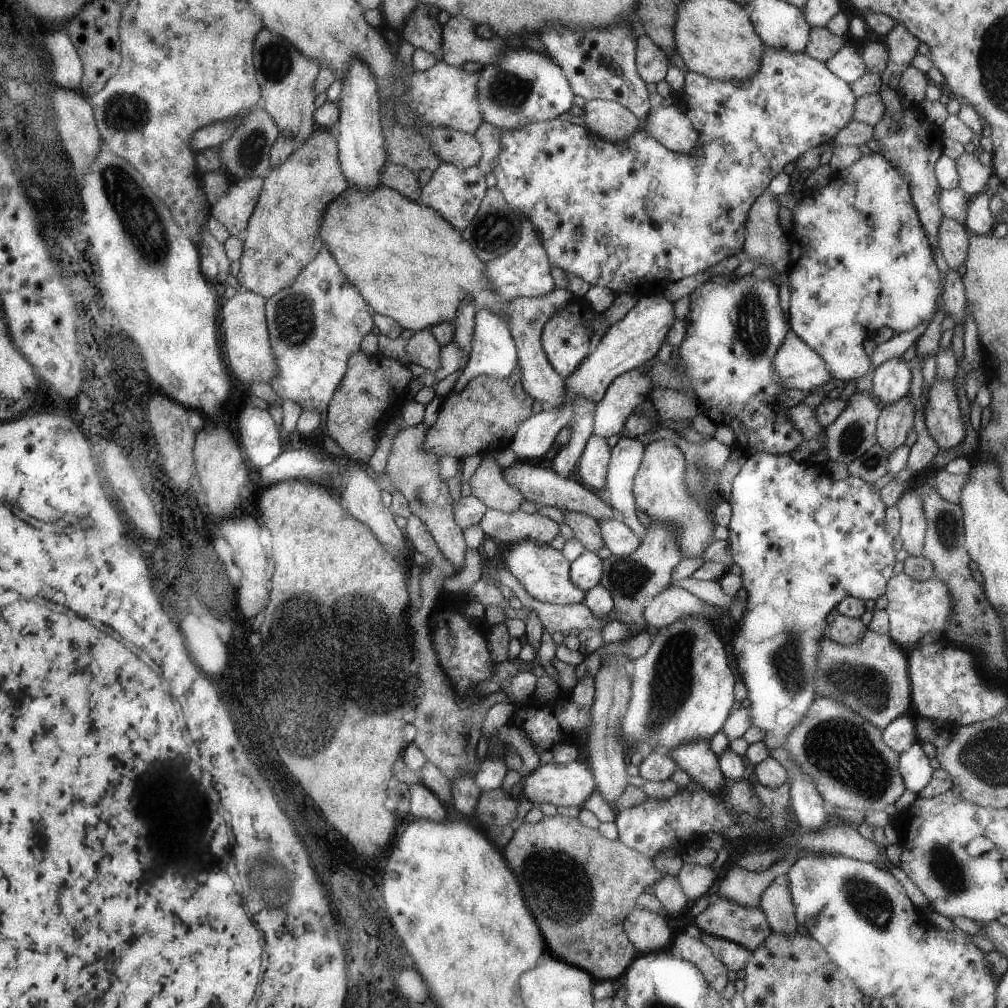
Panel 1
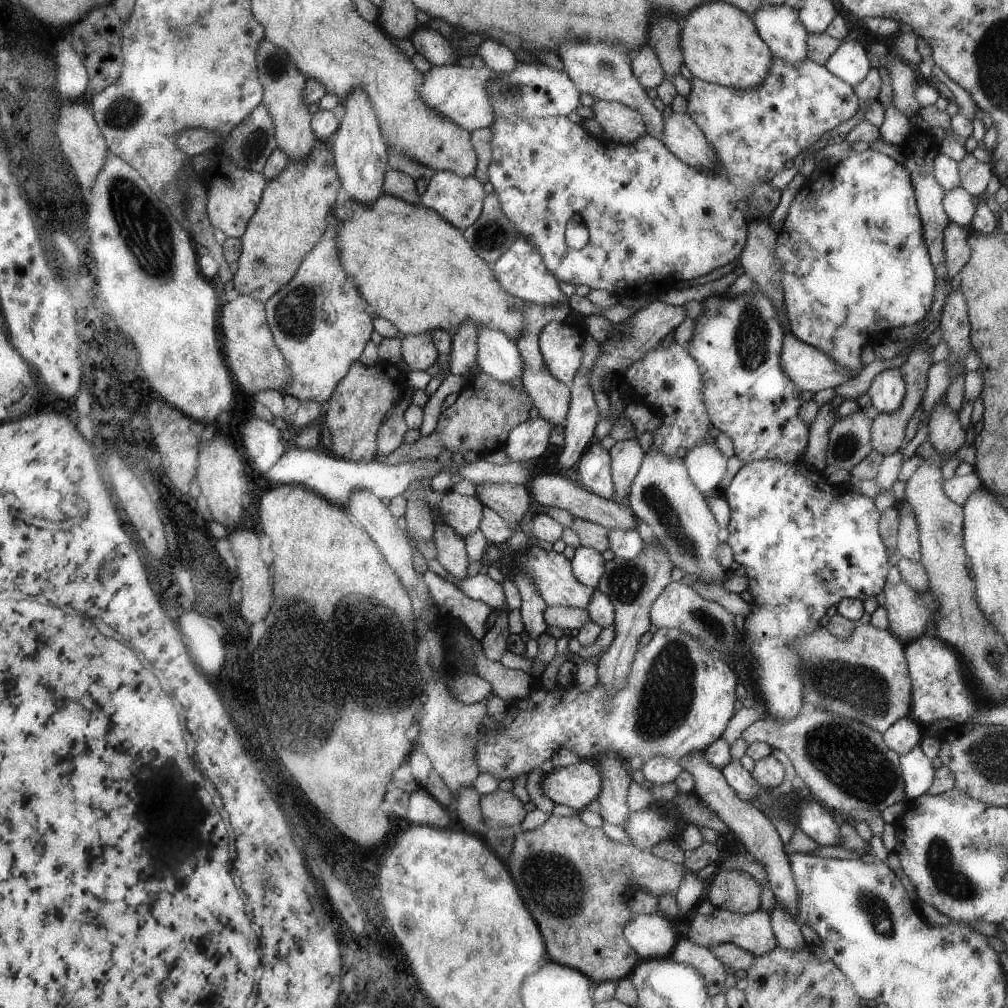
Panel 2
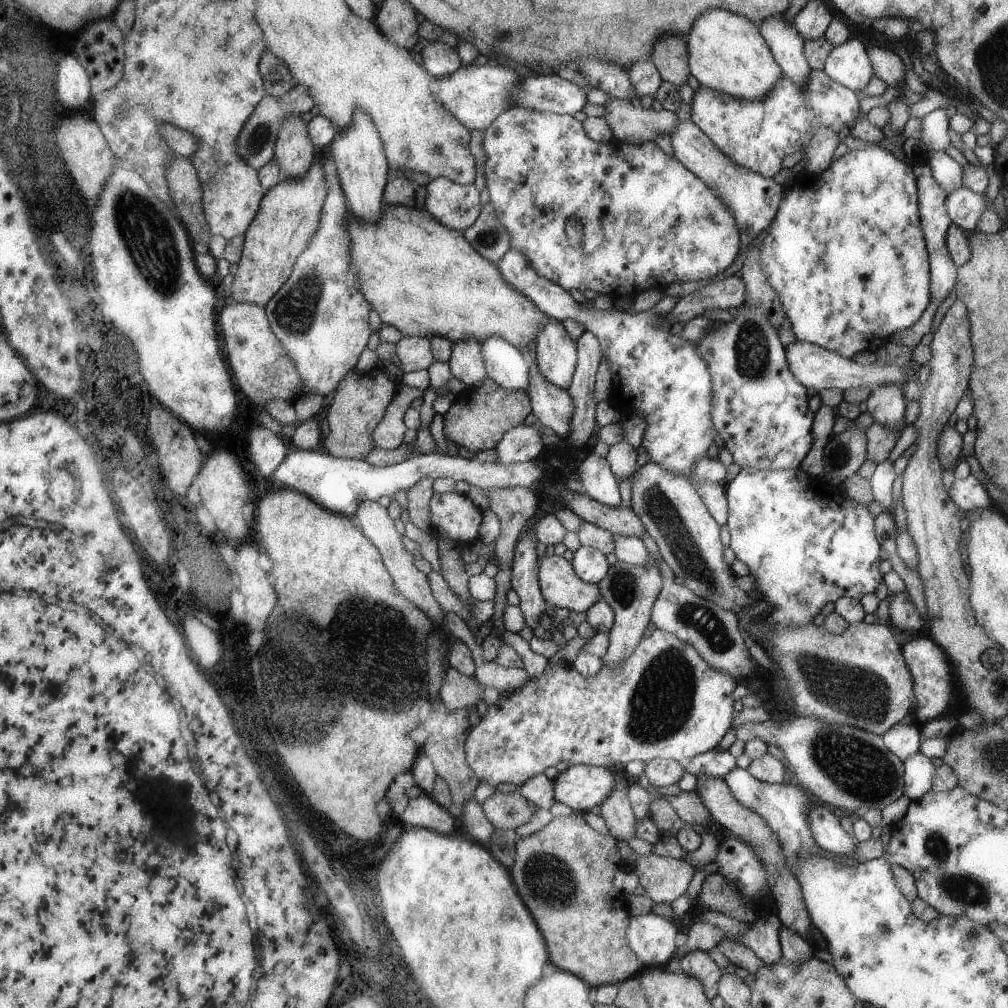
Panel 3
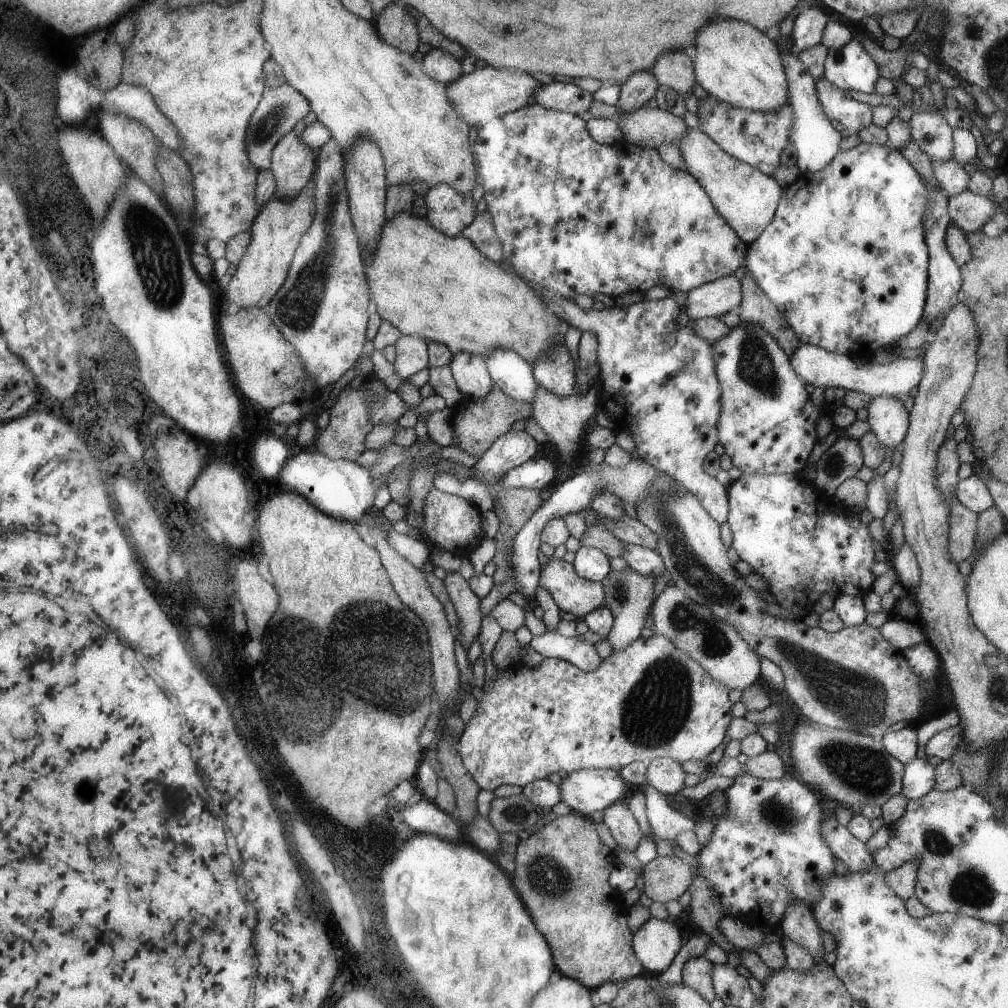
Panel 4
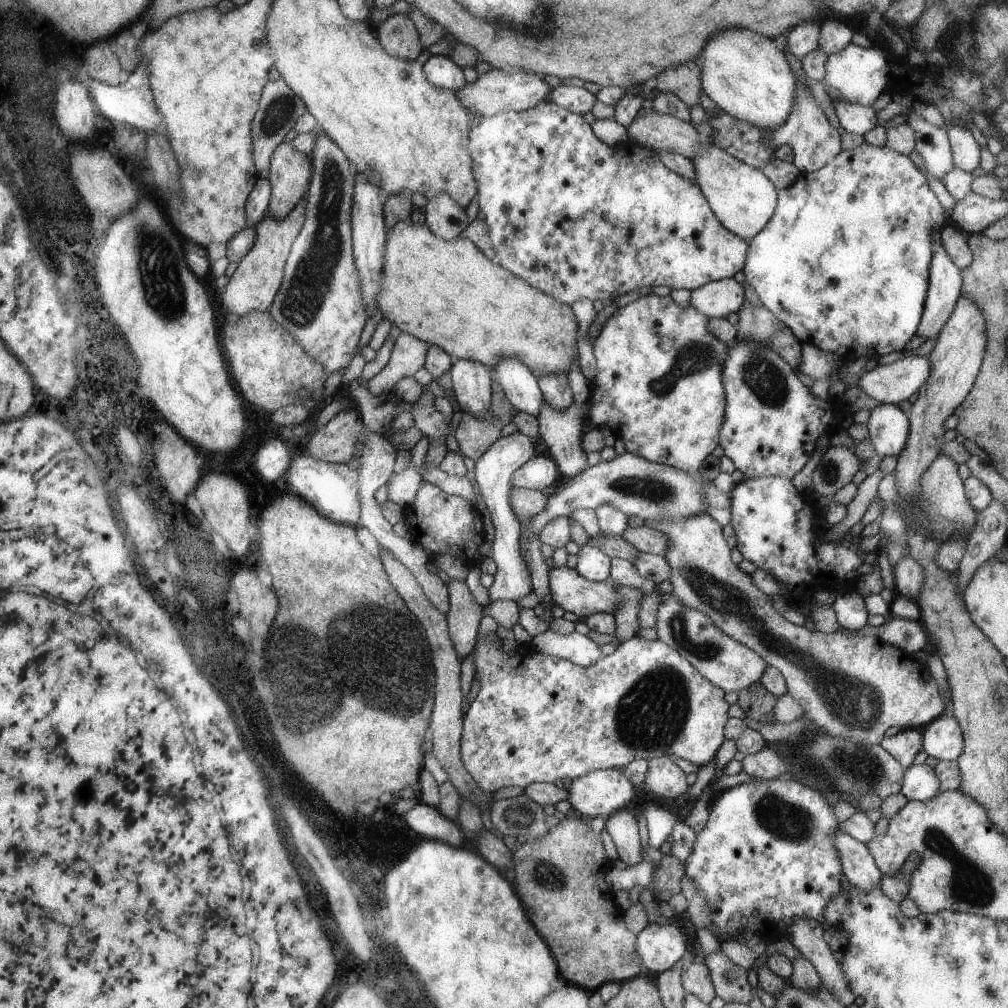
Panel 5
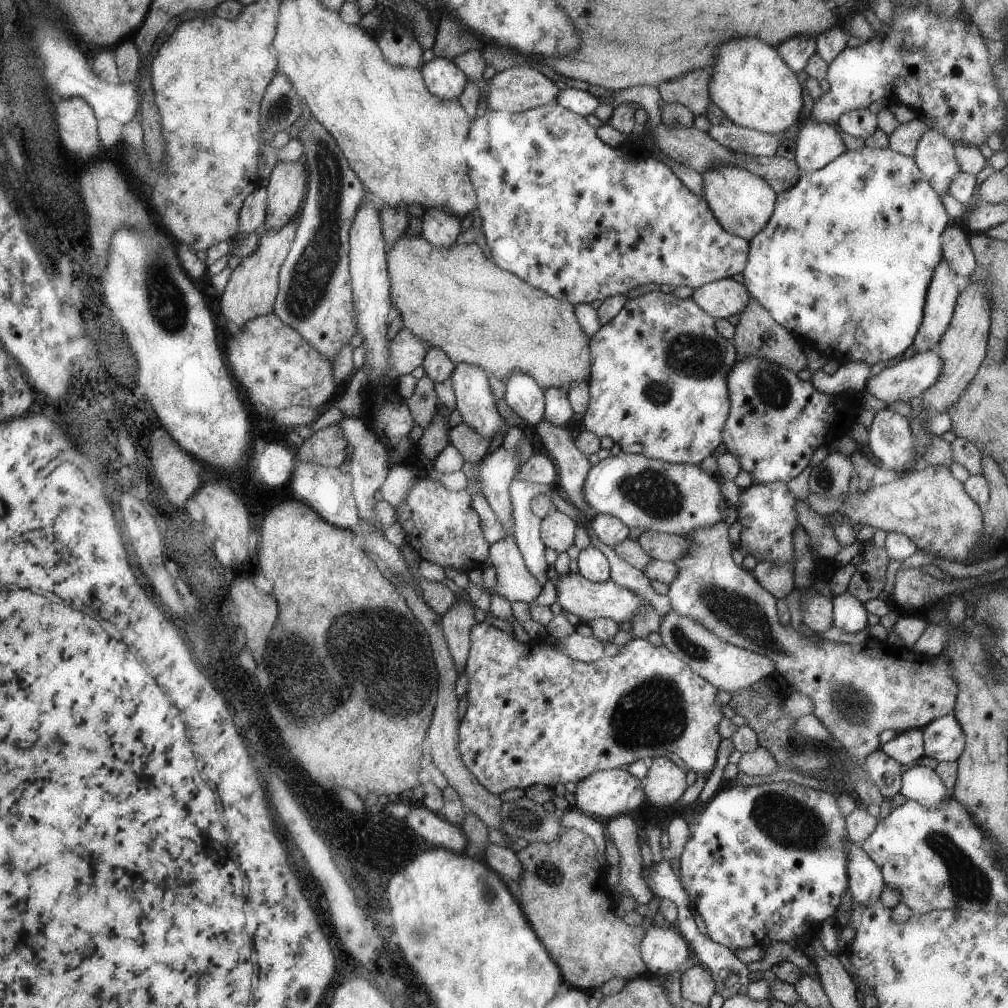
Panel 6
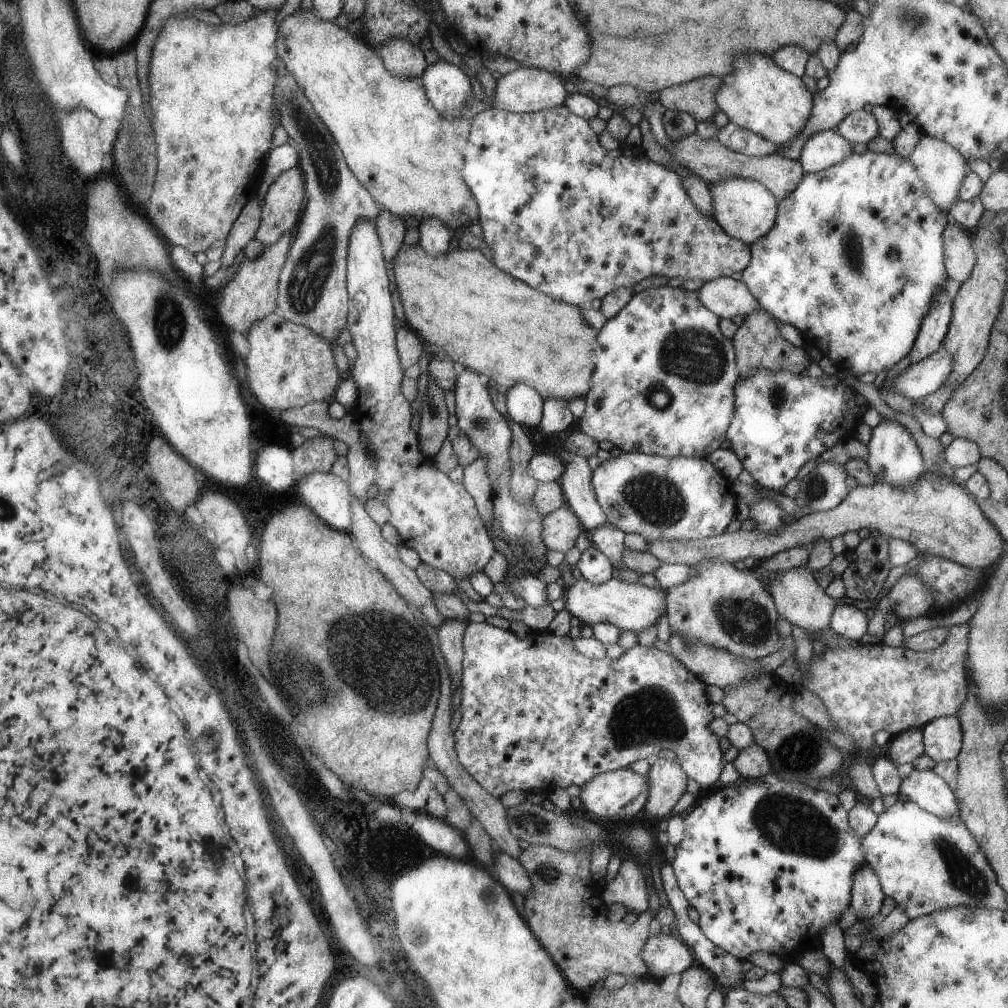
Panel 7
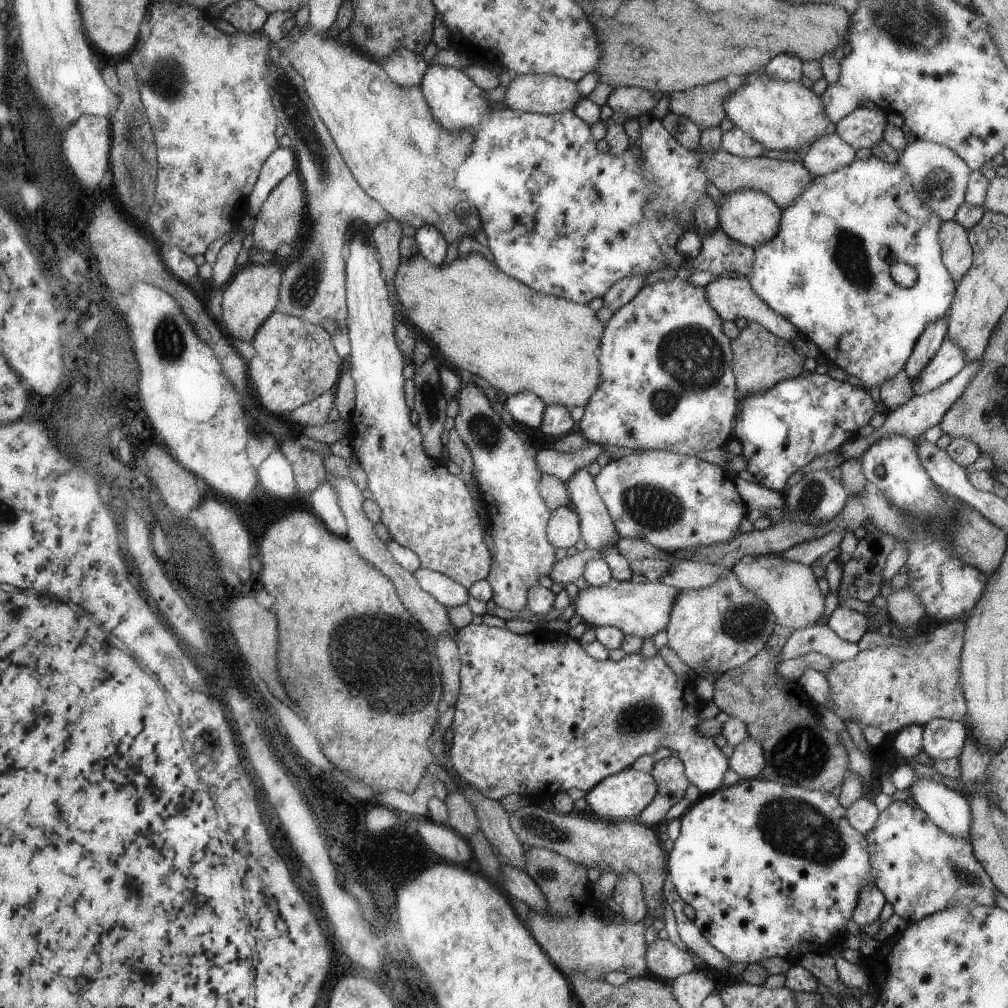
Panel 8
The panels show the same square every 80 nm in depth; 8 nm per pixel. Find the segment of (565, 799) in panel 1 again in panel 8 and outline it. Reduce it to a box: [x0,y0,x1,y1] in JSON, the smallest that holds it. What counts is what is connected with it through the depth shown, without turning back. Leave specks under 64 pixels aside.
[584,769,658,820]

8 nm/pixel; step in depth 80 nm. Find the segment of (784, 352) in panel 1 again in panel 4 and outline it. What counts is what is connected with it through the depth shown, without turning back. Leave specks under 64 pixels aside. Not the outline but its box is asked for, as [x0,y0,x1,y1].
[790,344,925,398]

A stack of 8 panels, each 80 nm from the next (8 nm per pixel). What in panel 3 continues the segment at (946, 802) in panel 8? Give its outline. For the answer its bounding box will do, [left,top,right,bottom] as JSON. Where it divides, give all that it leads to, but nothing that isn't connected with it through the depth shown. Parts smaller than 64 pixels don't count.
[903,752,935,800]

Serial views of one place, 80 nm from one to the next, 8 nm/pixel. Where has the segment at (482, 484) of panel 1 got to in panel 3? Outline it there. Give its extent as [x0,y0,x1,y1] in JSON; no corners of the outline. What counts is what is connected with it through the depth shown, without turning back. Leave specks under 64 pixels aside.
[482,487,540,661]

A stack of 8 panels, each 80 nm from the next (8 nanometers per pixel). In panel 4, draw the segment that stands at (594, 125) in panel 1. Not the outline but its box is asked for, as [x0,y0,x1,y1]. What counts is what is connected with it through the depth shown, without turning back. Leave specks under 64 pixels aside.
[615,106,689,149]

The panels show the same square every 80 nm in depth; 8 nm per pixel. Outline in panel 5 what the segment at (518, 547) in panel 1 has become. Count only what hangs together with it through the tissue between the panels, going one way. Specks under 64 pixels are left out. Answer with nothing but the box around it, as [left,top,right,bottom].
[549,567,621,620]

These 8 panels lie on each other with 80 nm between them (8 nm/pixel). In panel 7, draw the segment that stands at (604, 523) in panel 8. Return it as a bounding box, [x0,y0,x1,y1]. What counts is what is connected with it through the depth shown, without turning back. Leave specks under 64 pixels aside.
[555,438,608,532]

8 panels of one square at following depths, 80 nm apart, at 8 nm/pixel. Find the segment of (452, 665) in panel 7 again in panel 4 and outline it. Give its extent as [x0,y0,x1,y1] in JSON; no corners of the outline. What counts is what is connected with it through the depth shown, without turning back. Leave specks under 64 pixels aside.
[442,572,484,649]

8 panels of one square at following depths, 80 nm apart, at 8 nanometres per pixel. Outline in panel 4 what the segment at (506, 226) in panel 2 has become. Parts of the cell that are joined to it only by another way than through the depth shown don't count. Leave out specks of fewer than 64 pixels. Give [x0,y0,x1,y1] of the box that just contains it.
[461,211,503,262]

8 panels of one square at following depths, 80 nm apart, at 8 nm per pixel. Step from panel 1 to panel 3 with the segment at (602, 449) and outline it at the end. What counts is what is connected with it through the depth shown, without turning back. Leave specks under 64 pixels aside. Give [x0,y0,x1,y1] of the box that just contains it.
[578,451,621,507]

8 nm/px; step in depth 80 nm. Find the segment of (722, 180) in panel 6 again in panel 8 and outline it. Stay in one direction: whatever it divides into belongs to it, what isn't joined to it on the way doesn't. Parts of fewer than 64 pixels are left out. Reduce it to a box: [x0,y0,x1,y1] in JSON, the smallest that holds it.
[718,188,781,249]

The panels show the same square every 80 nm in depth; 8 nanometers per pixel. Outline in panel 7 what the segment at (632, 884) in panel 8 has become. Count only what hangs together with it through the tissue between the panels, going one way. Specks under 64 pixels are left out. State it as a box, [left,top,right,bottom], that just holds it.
[603,857,648,915]

